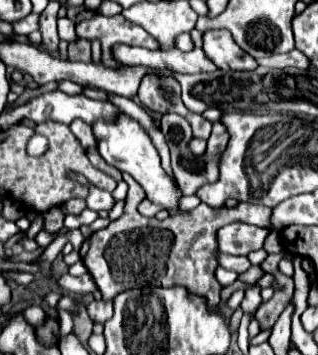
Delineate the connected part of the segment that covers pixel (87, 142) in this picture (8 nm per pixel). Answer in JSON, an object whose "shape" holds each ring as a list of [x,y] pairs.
{"shape":[[[74,120],[74,122],[70,124],[70,130],[72,130],[72,134],[80,140],[80,144],[82,144],[84,150],[96,146],[96,138],[94,138],[94,132],[92,132],[92,126],[90,126],[90,124],[86,124],[86,122],[82,122],[82,120]]]}

